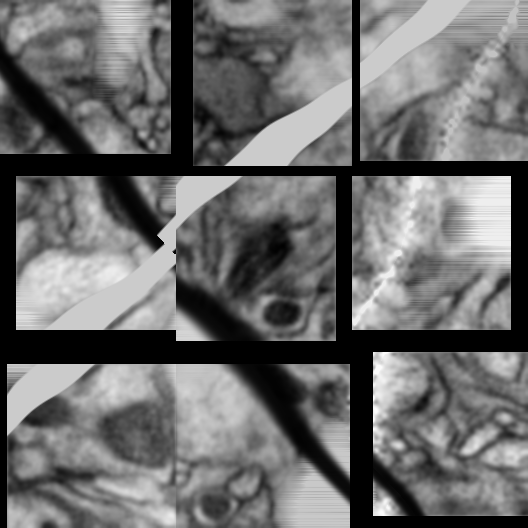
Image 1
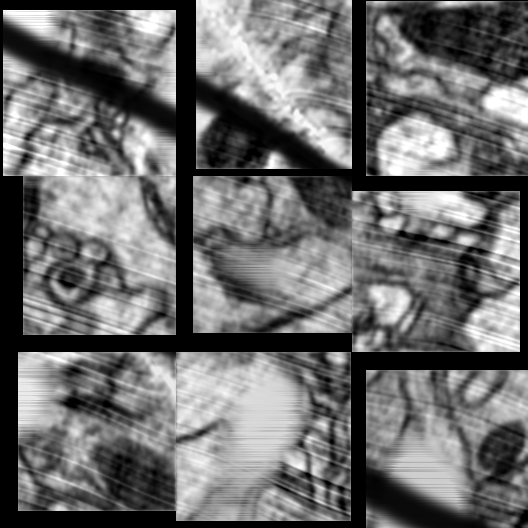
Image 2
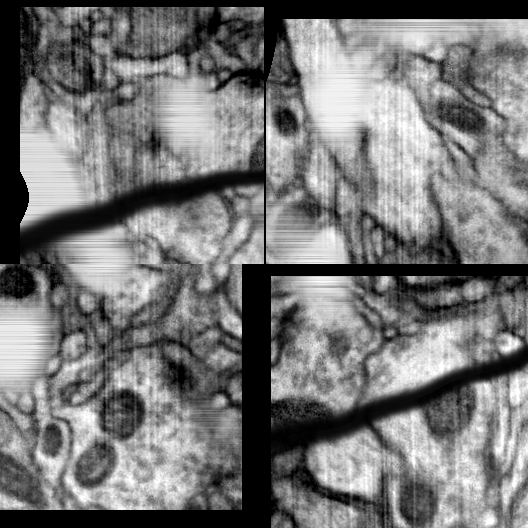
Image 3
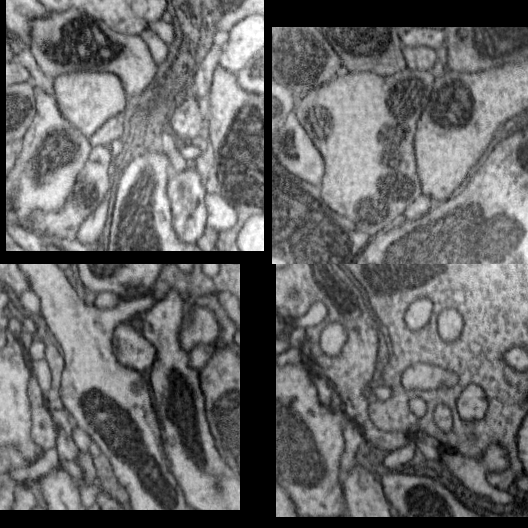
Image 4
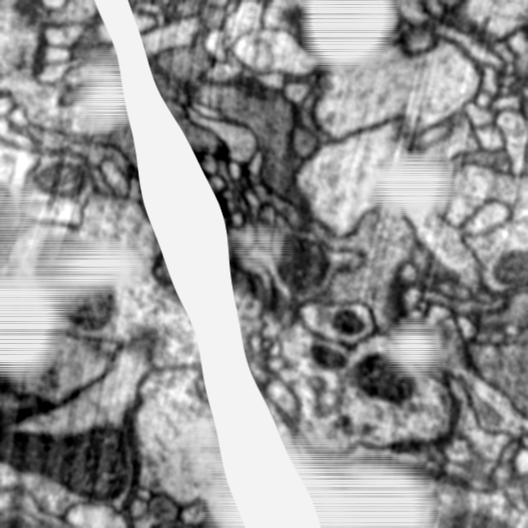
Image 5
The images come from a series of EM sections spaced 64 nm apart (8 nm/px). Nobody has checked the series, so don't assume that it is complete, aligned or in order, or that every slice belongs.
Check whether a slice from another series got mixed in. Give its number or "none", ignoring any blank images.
4

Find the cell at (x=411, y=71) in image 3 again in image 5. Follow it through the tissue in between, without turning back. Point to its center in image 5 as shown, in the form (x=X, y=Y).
(x=463, y=141)

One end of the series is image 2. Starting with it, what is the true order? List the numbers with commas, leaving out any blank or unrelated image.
2, 5, 1, 3

